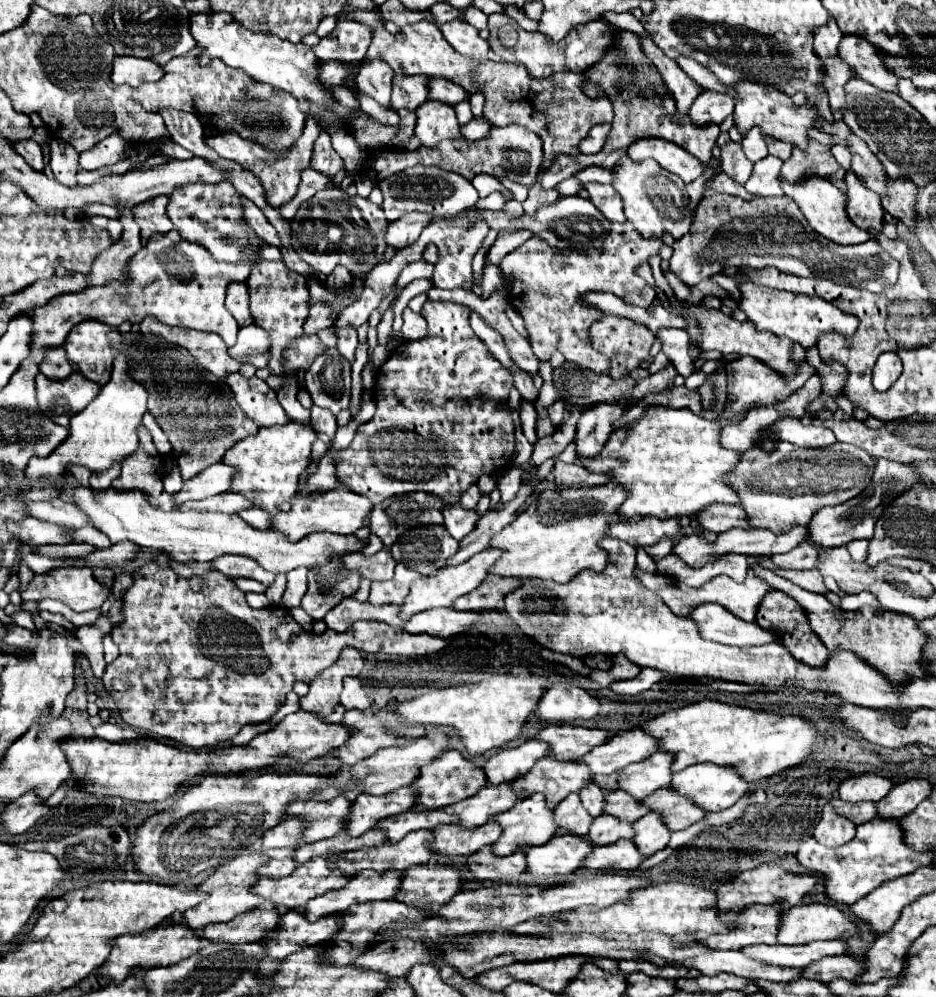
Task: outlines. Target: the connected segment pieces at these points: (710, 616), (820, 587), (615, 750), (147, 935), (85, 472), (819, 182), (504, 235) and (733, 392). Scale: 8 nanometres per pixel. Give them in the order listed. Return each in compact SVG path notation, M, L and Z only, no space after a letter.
M715 603L699 605L699 609L695 609L691 617L699 623L703 637L723 645L751 647L751 645L779 643L783 637L775 629L761 629L757 623L739 621L739 617L735 617L733 613L727 613L727 609Z
M811 569L811 571L777 571L779 575L787 577L789 581L793 583L799 583L803 589L809 589L809 591L817 591L821 595L827 595L831 593L825 583L823 583L823 577L817 573L817 569Z
M633 727L615 733L603 745L595 747L579 761L583 761L593 775L609 775L621 771L629 763L651 757L657 749L659 749L659 741L653 735L649 735L641 727Z
M165 921L163 925L149 929L145 933L129 933L129 935L121 935L113 941L113 949L111 955L107 957L105 965L99 967L97 975L109 977L113 981L123 981L123 977L127 977L127 971L133 969L135 965L143 965L143 967L165 967L177 961L183 961L195 953L201 951L201 947L207 943L207 939L199 937L199 929L191 929L185 921Z
M71 465L70 471L78 483L84 486L89 486L89 478L91 475L91 471L89 471L89 469L78 465Z
M813 177L807 179L801 185L789 185L789 183L781 183L783 191L787 197L791 197L797 207L801 209L801 213L805 215L807 223L811 225L811 229L815 229L819 235L823 235L825 239L837 243L837 245L859 245L871 239L871 235L855 225L851 225L851 221L847 221L847 213L843 213L843 205L845 205L845 193L841 193L835 185L831 185L825 179Z
M517 229L517 231L499 231L493 247L489 249L489 261L499 265L499 261L511 251L517 249L519 245L523 245L529 237L533 237L531 231L527 229Z
M739 357L739 359L733 359L729 363L723 363L723 367L727 371L729 407L725 407L725 411L719 417L729 419L729 421L739 419L747 411L757 409L761 405L775 405L775 403L785 401L793 391L797 391L815 373L815 369L811 365L803 365L803 373L799 373L799 377L795 381L791 381L791 385L787 385L787 381L779 381L779 375L773 369L767 369L761 361L755 361L753 357Z

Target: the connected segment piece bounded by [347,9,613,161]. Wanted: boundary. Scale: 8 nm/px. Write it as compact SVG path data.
M351 9L347 19L367 23L373 29L373 39L367 51L367 59L383 59L389 63L395 75L429 75L429 77L445 77L457 85L463 85L469 93L483 91L485 93L485 109L483 115L491 121L491 125L523 125L537 133L543 139L543 151L547 161L551 161L559 153L577 155L577 143L589 133L589 129L597 123L607 123L613 119L611 101L601 95L599 99L589 99L583 89L581 73L557 73L547 79L531 79L523 65L511 63L493 63L493 61L471 61L469 57L459 57L447 39L439 31L439 27L431 21L419 21L407 27L401 27L395 35L385 29L379 21L379 11L361 11Z

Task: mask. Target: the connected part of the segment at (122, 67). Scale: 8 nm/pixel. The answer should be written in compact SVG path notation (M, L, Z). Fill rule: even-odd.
M115 57L111 79L121 85L127 83L131 87L139 87L145 81L159 81L163 77L163 67L149 59L139 57Z

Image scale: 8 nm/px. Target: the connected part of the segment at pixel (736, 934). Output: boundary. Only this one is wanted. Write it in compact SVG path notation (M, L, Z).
M749 905L741 915L739 923L725 935L701 935L697 933L697 939L709 945L711 949L733 949L739 951L747 945L757 945L757 943L767 943L775 945L777 943L777 933L779 933L779 923L781 923L781 905Z

